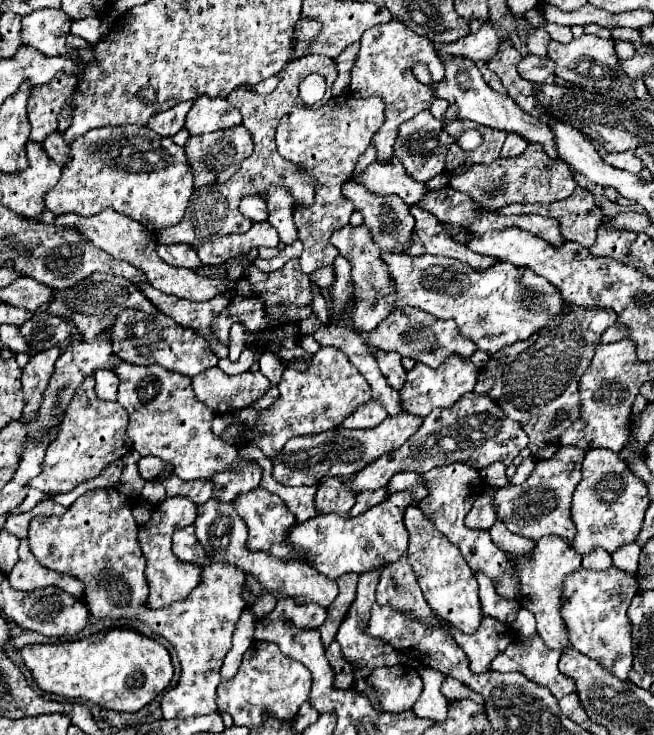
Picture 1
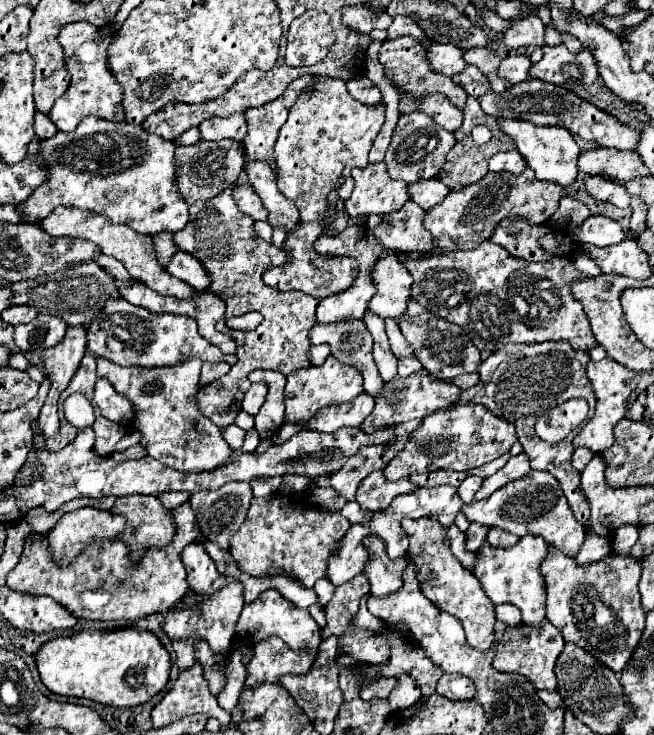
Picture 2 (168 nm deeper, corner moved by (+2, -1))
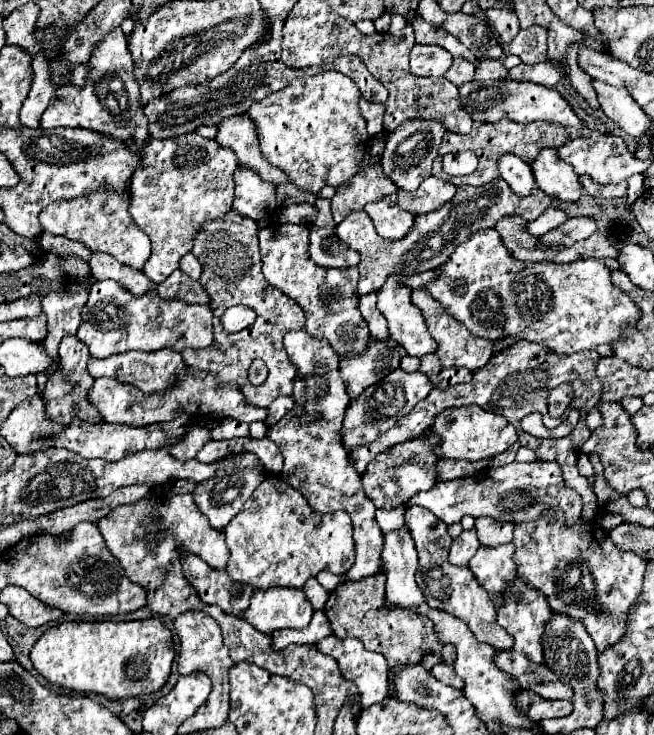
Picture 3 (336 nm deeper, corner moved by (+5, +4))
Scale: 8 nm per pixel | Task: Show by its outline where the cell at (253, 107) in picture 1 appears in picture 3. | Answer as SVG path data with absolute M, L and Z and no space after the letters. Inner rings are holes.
M230 210L224 218L208 222L204 230L196 234L196 244L192 252L198 256L204 270L200 276L200 284L204 286L210 298L210 308L214 312L214 342L204 350L184 350L182 360L190 366L198 366L200 370L216 372L222 384L240 384L248 404L266 408L278 396L292 394L296 368L292 368L292 362L284 352L282 340L286 332L302 328L306 318L302 308L292 298L288 298L284 292L266 282L262 274L256 230L258 224L254 220L242 218ZM236 304L250 306L256 312L256 322L232 334L222 328L220 314L224 314L226 308ZM256 358L262 358L268 366L268 378L262 386L252 386L248 382L248 368Z

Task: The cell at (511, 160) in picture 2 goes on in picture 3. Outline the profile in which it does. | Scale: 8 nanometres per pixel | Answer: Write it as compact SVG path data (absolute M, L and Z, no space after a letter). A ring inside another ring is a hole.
M500 156L500 176L518 196L528 196L536 186L530 164L518 156Z

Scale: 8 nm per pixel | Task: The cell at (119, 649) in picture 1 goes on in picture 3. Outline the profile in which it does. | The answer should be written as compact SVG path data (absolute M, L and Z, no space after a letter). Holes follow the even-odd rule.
M158 620L64 622L48 628L30 652L34 668L52 684L74 692L96 692L110 700L160 690L172 670L172 632Z

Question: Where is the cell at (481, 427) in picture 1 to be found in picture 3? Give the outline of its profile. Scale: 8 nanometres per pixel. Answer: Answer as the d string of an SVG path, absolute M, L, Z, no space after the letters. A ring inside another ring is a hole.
M476 406L468 408L448 408L436 416L436 424L432 426L438 436L442 436L442 444L438 448L440 458L454 458L454 460L482 460L482 458L494 458L500 452L506 452L516 440L516 430L504 416L486 412Z

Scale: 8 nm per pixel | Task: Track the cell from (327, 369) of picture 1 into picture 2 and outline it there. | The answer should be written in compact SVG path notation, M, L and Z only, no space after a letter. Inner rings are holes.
M329 355L325 359L325 363L319 365L319 367L311 365L311 367L297 369L297 371L287 375L285 399L283 399L283 403L285 403L285 421L283 423L305 425L313 417L317 417L323 409L339 407L343 403L349 403L361 393L363 393L363 377L361 377L361 373L355 367L345 365L341 361L335 361L335 357Z

